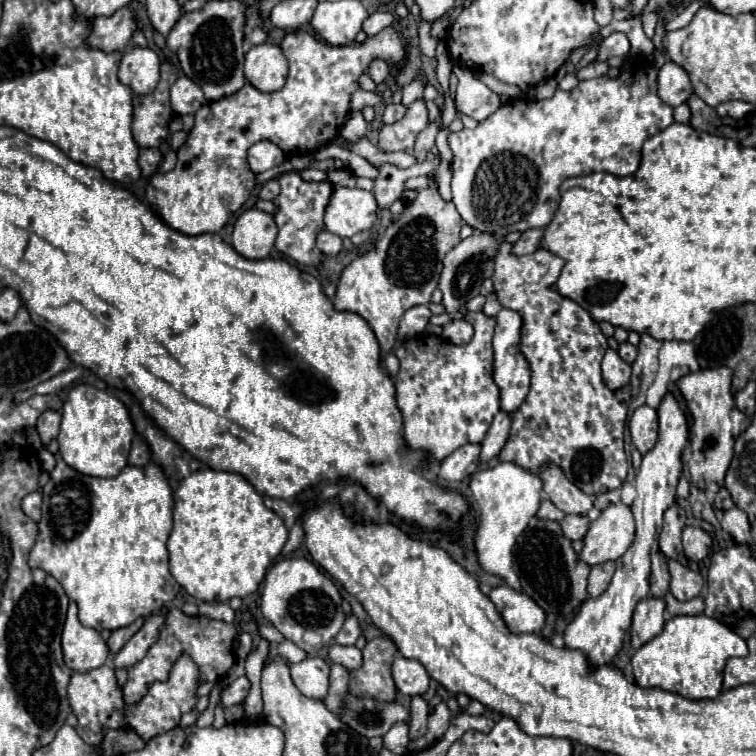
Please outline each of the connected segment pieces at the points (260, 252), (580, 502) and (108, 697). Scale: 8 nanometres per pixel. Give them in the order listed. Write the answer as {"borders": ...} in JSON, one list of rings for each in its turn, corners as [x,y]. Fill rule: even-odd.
{"borders":[[[[247,209],[235,221],[231,245],[247,259],[267,259],[277,239],[275,219],[259,209]]],[[[557,465],[543,467],[539,475],[545,483],[543,491],[561,511],[573,515],[587,515],[587,511],[593,507],[593,497],[573,485]]],[[[109,665],[91,669],[87,673],[73,673],[69,681],[69,705],[79,721],[77,733],[89,745],[99,745],[105,729],[121,729],[123,723],[123,693],[117,687],[115,671]]]]}

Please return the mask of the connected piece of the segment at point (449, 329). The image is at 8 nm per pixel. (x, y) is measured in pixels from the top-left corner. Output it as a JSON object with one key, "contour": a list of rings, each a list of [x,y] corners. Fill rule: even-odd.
{"contour":[[[453,319],[447,325],[443,325],[443,339],[455,343],[455,345],[463,345],[469,343],[473,335],[473,327],[465,321],[465,319]]]}

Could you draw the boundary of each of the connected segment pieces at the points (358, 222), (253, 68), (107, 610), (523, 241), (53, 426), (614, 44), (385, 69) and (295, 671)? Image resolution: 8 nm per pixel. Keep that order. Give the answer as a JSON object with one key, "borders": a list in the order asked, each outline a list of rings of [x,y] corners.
{"borders":[[[[339,187],[331,193],[331,199],[329,199],[327,209],[325,209],[325,229],[327,231],[345,239],[345,237],[353,237],[359,231],[371,229],[375,219],[377,219],[377,201],[375,201],[371,191],[363,191],[357,187],[355,189]]],[[[261,43],[245,55],[245,77],[259,91],[279,91],[287,79],[287,59],[279,45]]],[[[59,461],[57,467],[53,469],[51,473],[51,479],[49,483],[43,487],[43,517],[39,521],[39,537],[37,537],[37,543],[35,547],[31,549],[29,553],[29,565],[31,567],[39,567],[43,571],[47,571],[49,575],[53,575],[65,589],[67,597],[77,601],[79,605],[79,621],[87,627],[95,627],[95,629],[119,629],[119,627],[127,627],[131,625],[137,617],[141,615],[151,615],[151,613],[157,613],[159,607],[163,607],[165,603],[173,601],[173,597],[179,593],[179,583],[173,579],[171,571],[169,571],[169,553],[167,553],[167,539],[169,539],[169,533],[173,529],[173,489],[169,485],[169,479],[165,475],[165,471],[157,465],[157,463],[147,463],[145,467],[133,467],[133,465],[127,465],[117,477],[111,477],[111,479],[101,479],[101,477],[89,477],[89,475],[83,475],[75,469],[71,469],[65,461]]],[[[527,229],[521,239],[513,245],[515,255],[527,255],[533,253],[541,247],[541,239],[543,239],[543,229]]],[[[47,409],[39,419],[37,419],[37,431],[41,435],[41,441],[43,445],[49,445],[49,441],[53,437],[57,437],[59,433],[59,423],[61,423],[61,413],[59,411],[53,411],[53,409]]],[[[611,33],[607,39],[603,39],[599,47],[599,57],[597,61],[607,61],[609,57],[617,55],[623,57],[629,53],[629,39],[625,33]]],[[[373,61],[371,63],[371,69],[369,69],[369,75],[375,83],[383,83],[387,77],[389,77],[389,65],[385,61]]],[[[307,657],[291,665],[291,677],[297,689],[309,699],[323,701],[329,691],[329,663],[321,657]]]]}

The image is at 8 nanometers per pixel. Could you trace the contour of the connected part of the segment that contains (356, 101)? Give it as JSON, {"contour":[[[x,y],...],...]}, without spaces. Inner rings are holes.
{"contour":[[[359,89],[359,91],[355,91],[355,95],[353,95],[353,99],[351,99],[351,109],[361,111],[363,107],[367,107],[367,105],[375,107],[377,103],[381,103],[381,97],[379,97],[377,93],[369,93],[369,91]]]}

